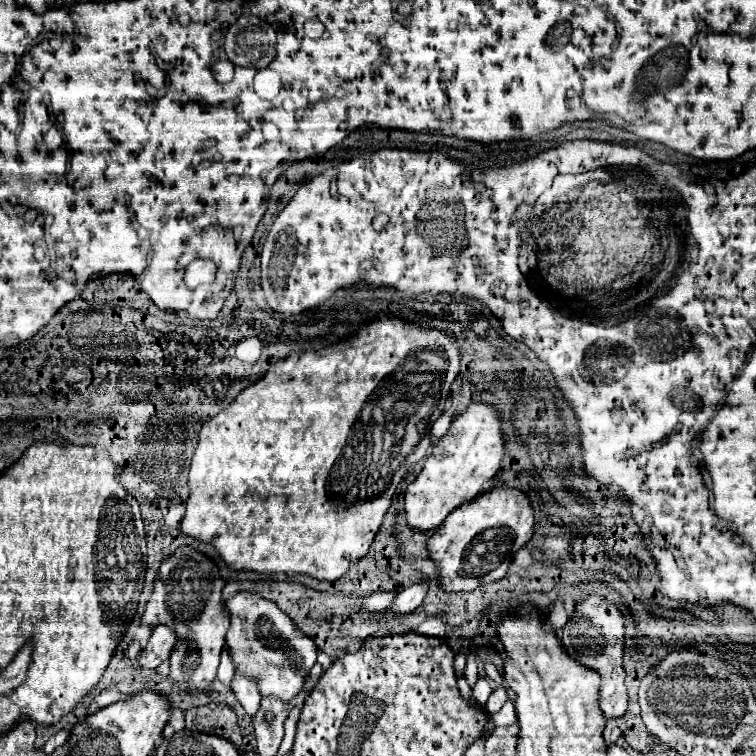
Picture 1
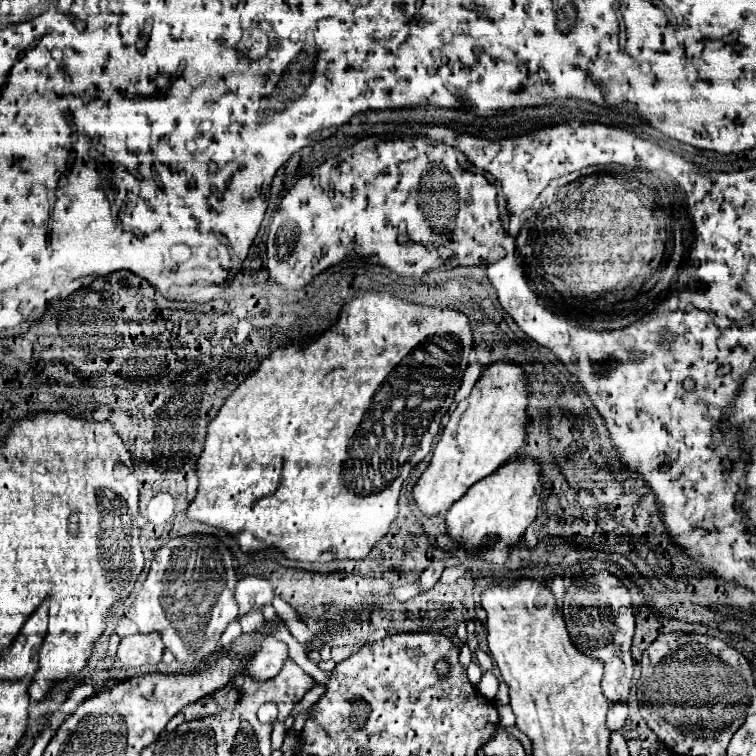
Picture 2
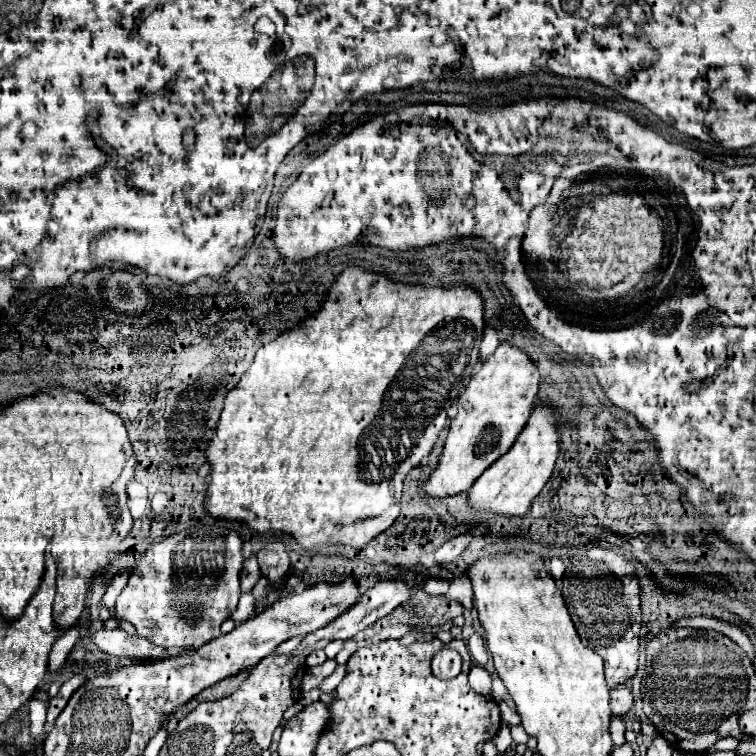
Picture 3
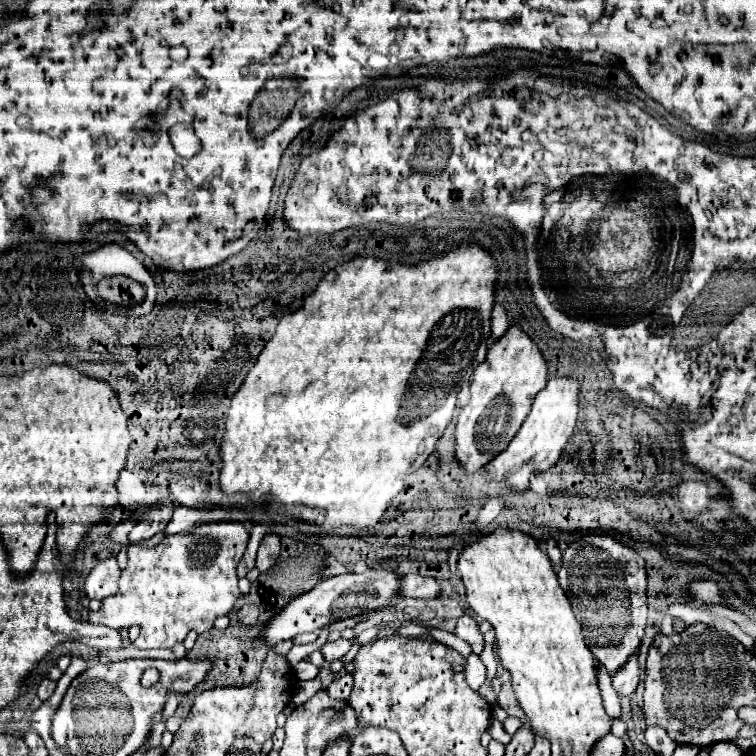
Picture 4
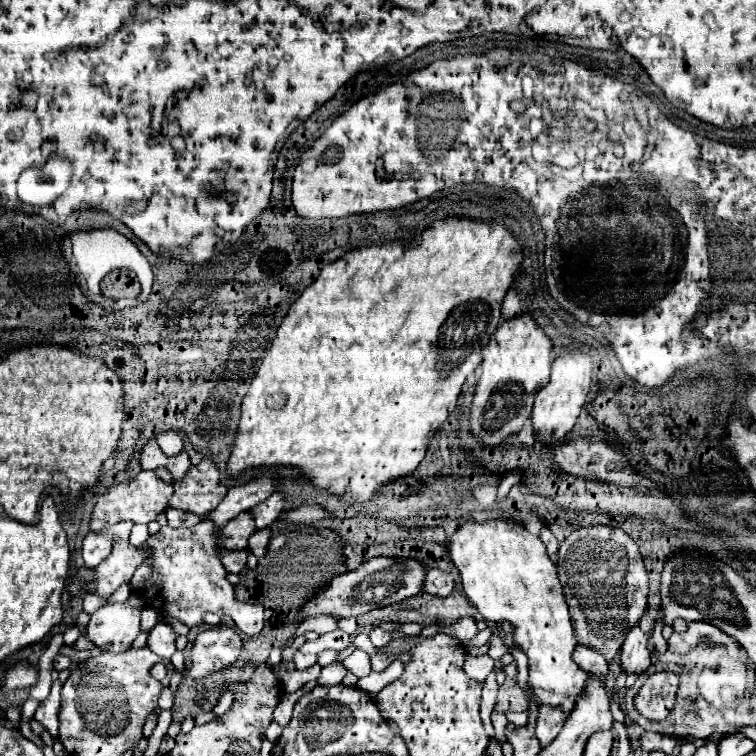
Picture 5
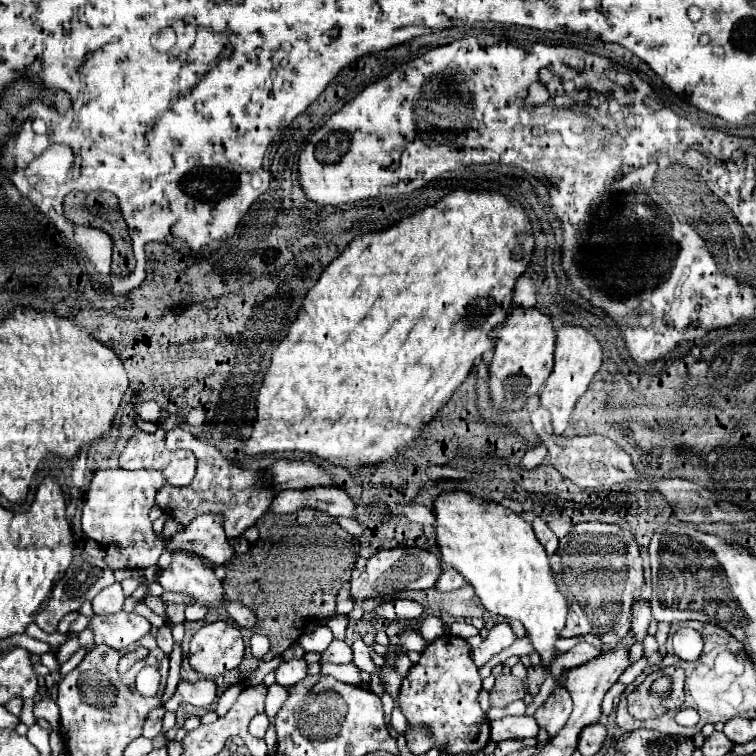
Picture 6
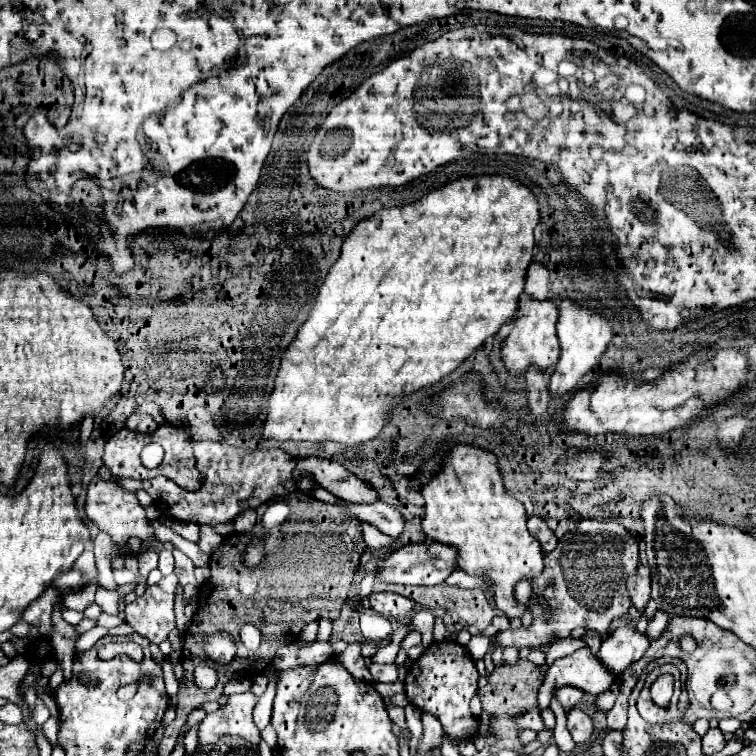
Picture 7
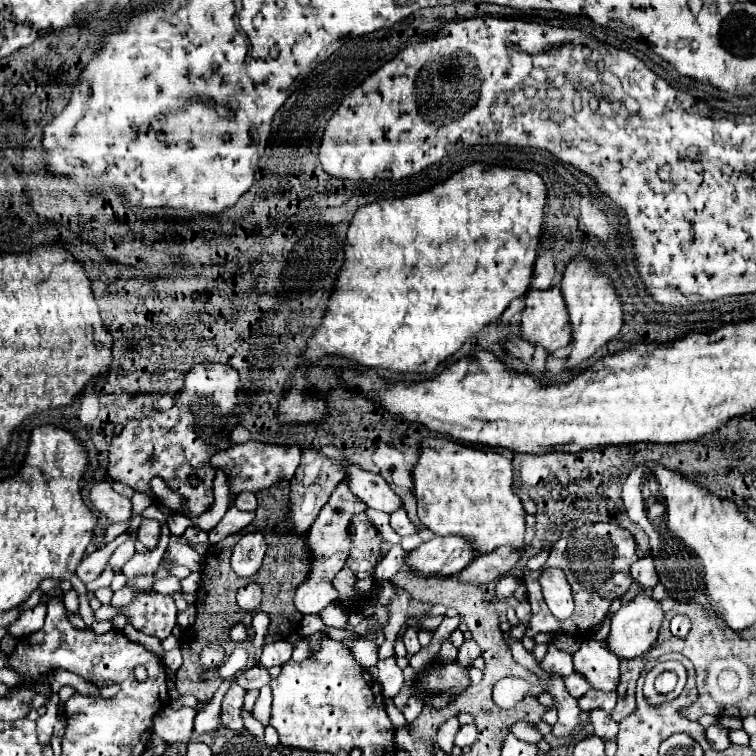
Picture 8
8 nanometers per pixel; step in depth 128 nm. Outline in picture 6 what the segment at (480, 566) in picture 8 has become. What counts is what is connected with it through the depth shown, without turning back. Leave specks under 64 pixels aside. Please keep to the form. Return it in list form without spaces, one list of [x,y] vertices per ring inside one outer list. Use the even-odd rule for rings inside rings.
[[[446,568],[440,576],[440,580],[436,582],[436,590],[440,592],[452,592],[456,588],[460,588],[464,584],[464,576],[460,576],[460,572],[456,572],[454,568]]]

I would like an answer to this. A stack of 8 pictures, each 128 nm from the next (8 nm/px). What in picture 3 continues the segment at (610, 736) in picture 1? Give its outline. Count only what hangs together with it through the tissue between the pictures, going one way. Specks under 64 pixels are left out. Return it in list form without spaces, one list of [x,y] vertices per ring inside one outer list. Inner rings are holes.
[[[624,682],[624,684],[620,684],[612,690],[612,704],[610,706],[612,706],[612,714],[616,714],[616,716],[622,716],[630,710],[630,706],[632,706],[632,686],[628,682]]]

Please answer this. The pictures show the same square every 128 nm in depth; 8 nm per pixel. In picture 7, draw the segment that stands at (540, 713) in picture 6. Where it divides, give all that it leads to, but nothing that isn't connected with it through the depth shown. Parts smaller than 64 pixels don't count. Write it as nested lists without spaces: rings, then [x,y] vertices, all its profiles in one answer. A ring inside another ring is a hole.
[[[560,686],[556,694],[558,694],[558,700],[560,700],[560,704],[562,704],[564,708],[580,704],[580,700],[582,700],[582,696],[584,696],[584,692],[582,692],[580,688],[576,688],[576,686]]]

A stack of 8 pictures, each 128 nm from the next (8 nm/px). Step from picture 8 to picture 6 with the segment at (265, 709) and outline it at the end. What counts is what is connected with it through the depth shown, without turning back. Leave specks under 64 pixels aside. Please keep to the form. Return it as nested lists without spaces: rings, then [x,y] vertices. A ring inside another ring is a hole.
[[[284,660],[276,670],[276,684],[286,686],[286,684],[296,684],[296,680],[304,678],[308,672],[308,666],[304,660]],[[266,712],[256,714],[256,716],[252,718],[252,722],[250,722],[250,734],[256,736],[256,738],[262,738],[264,732],[266,732],[266,728],[268,728],[268,724],[270,724],[270,722],[268,722]]]

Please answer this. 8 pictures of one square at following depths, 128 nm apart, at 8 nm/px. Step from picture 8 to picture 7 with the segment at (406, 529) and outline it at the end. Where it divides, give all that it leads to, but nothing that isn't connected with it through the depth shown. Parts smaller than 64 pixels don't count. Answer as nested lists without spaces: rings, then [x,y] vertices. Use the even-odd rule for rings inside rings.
[[[376,502],[376,504],[354,504],[348,506],[346,512],[350,516],[356,516],[362,522],[376,524],[376,528],[388,536],[398,538],[404,530],[404,516],[390,504],[386,502]]]

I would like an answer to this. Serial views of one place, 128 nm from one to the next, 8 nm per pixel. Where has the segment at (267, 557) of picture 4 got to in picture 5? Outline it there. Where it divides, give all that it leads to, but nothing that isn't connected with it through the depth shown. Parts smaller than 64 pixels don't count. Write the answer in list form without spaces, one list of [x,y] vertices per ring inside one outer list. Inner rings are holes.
[[[264,528],[264,530],[256,530],[250,540],[248,540],[248,548],[254,552],[254,556],[262,558],[266,548],[268,548],[268,540],[270,540],[270,530]]]

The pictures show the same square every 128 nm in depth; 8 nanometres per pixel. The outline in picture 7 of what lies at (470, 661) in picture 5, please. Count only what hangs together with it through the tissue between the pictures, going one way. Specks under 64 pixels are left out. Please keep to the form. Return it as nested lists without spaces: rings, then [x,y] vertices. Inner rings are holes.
[[[582,520],[572,532],[566,532],[560,540],[558,546],[544,556],[544,570],[540,576],[534,578],[532,588],[534,588],[534,596],[532,598],[540,598],[544,596],[548,602],[548,612],[544,612],[544,608],[540,608],[540,604],[530,604],[532,606],[532,624],[528,628],[520,628],[520,630],[504,630],[498,634],[496,642],[502,646],[516,646],[516,648],[540,648],[540,644],[554,640],[554,638],[564,638],[568,636],[574,628],[582,626],[582,628],[592,628],[598,630],[600,634],[606,634],[610,628],[610,622],[614,620],[614,616],[624,616],[630,608],[630,596],[626,590],[626,580],[628,576],[636,574],[638,568],[638,540],[634,534],[630,534],[622,524],[618,522],[600,522],[600,520]],[[548,582],[556,582],[556,586],[552,590],[548,590]]]

